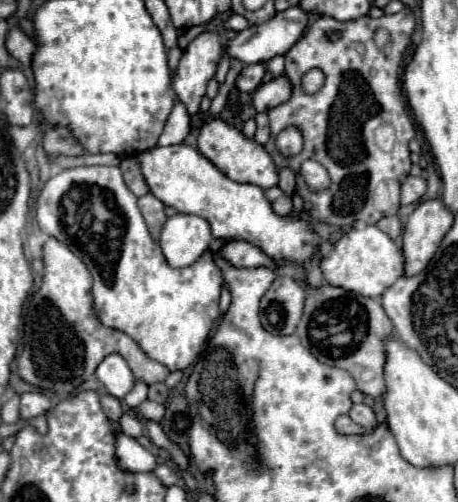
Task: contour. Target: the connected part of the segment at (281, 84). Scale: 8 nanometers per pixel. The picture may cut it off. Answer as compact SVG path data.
M280 75L278 79L272 79L268 83L262 83L254 95L252 95L252 105L258 113L264 113L280 103L284 103L290 95L290 83L284 75Z

